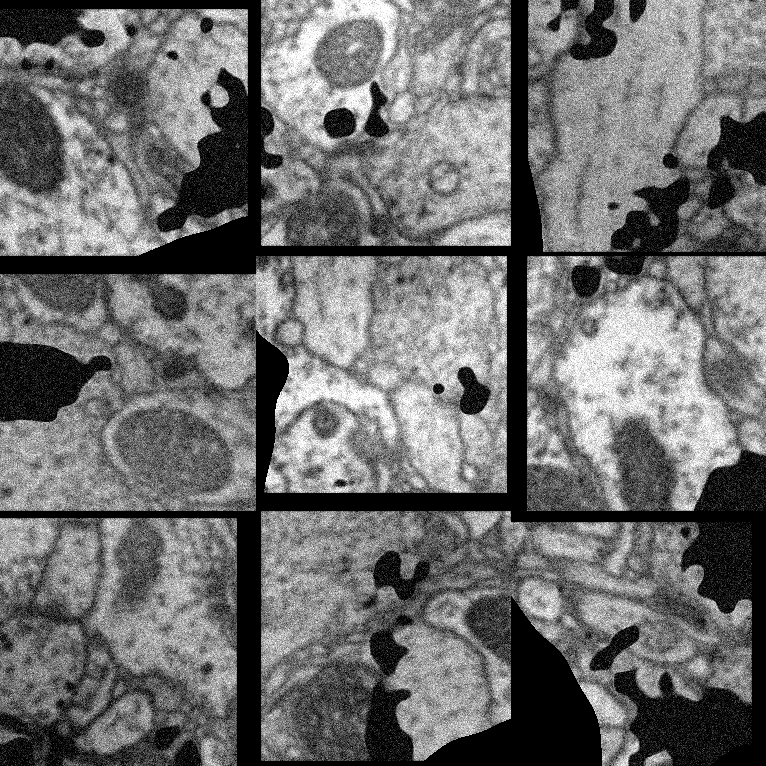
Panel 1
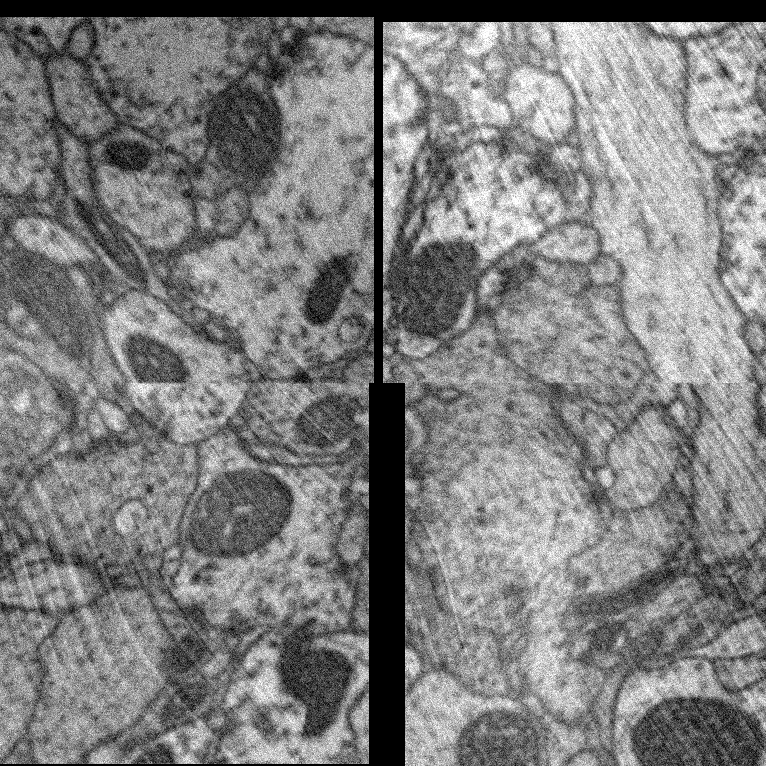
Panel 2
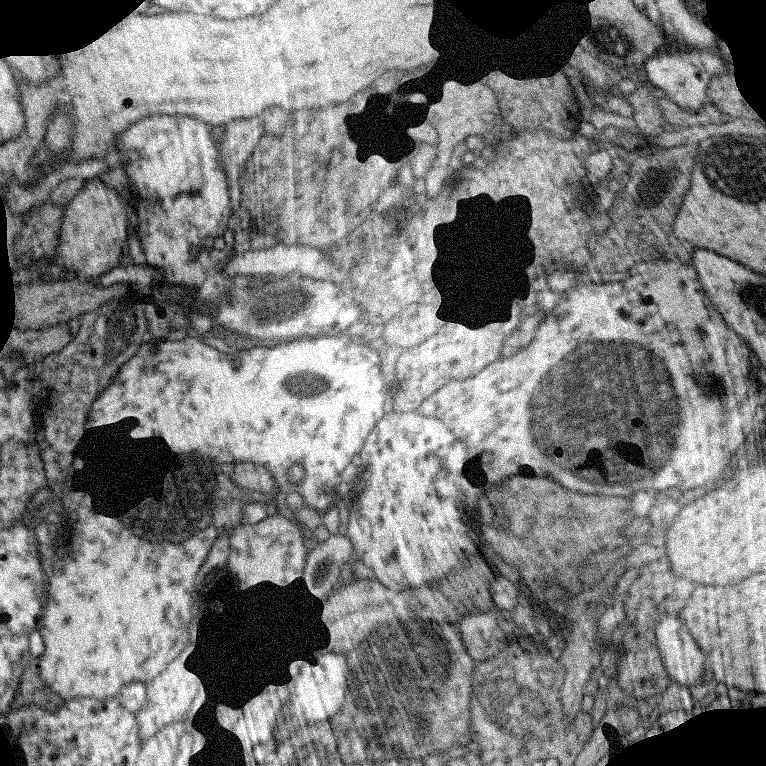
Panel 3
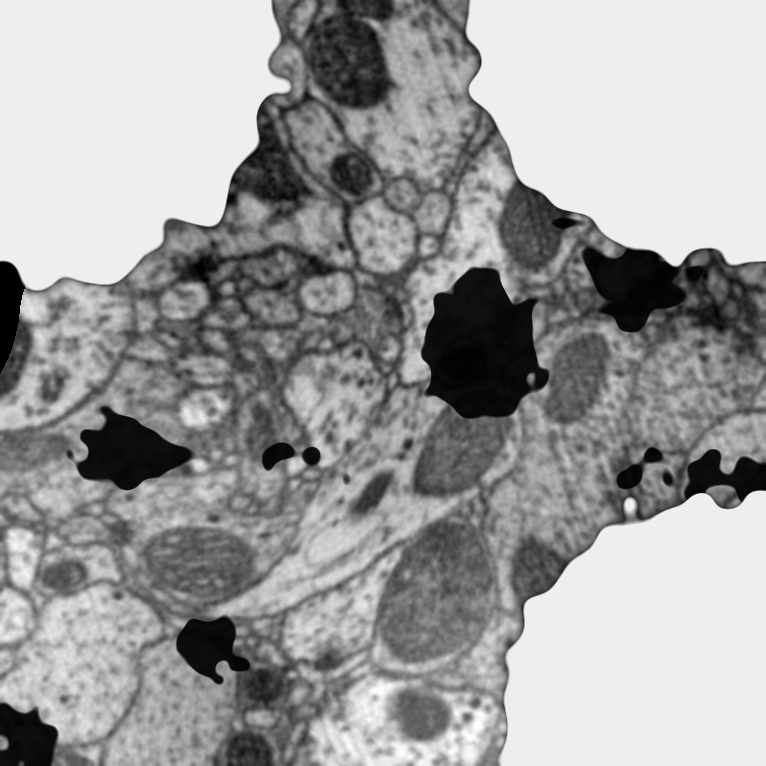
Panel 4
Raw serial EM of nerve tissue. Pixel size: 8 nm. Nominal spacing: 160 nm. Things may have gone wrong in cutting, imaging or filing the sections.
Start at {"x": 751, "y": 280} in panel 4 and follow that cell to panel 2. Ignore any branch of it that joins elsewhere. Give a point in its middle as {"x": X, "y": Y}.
{"x": 541, "y": 102}

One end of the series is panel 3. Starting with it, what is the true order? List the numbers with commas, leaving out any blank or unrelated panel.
3, 2, 1, 4

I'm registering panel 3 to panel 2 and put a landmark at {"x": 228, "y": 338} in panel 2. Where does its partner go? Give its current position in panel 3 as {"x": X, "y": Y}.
{"x": 363, "y": 457}

